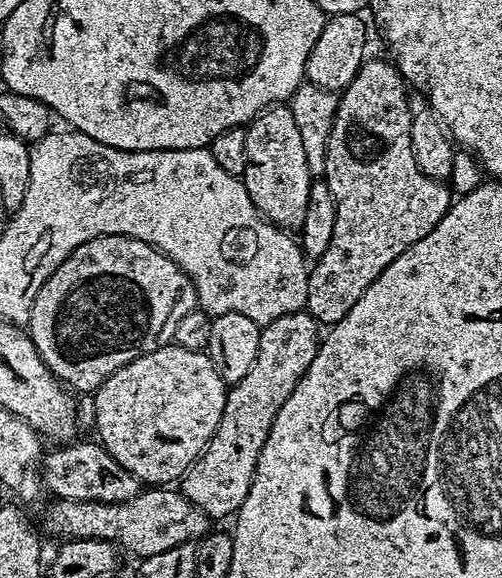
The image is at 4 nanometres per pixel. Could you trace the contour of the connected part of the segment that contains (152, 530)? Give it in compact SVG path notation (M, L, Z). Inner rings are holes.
M149 486L137 492L135 498L127 502L71 502L70 500L54 499L53 505L45 512L45 528L53 536L61 536L65 540L82 540L83 538L95 538L106 540L117 545L118 549L130 552L136 558L163 554L163 550L171 550L180 544L196 542L210 531L211 520L203 510L193 505L185 495L173 486Z

